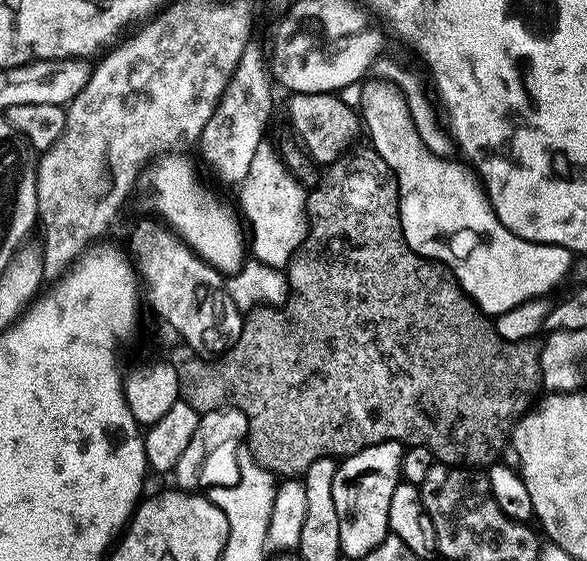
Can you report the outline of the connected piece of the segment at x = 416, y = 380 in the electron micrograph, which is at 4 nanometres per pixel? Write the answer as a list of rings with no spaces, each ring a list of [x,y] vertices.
[[[371,146],[355,148],[356,147],[353,147],[351,150],[340,154],[335,161],[327,165],[327,167],[323,169],[316,188],[311,189],[311,191],[307,193],[308,236],[301,243],[300,248],[293,254],[292,259],[286,267],[286,275],[290,289],[288,299],[284,304],[276,307],[259,306],[249,311],[247,315],[243,317],[245,318],[244,329],[241,330],[240,337],[234,340],[231,347],[223,354],[217,355],[215,358],[192,358],[196,360],[179,361],[176,373],[180,379],[180,394],[183,403],[201,414],[212,412],[216,408],[226,408],[229,406],[237,408],[242,414],[246,414],[246,418],[248,419],[248,435],[246,440],[252,449],[252,456],[266,471],[280,478],[303,477],[304,471],[314,462],[318,462],[318,458],[322,458],[323,456],[330,456],[333,458],[351,456],[354,452],[361,452],[366,446],[374,446],[375,444],[381,444],[387,440],[424,444],[432,451],[433,457],[442,464],[451,464],[453,466],[491,466],[501,459],[504,448],[510,444],[510,437],[513,428],[516,426],[516,421],[519,420],[529,408],[533,407],[534,401],[537,399],[536,391],[541,391],[542,385],[539,366],[541,345],[537,343],[535,339],[507,341],[506,338],[500,337],[495,330],[493,321],[485,316],[484,313],[477,308],[476,303],[461,290],[458,281],[452,277],[451,272],[449,272],[443,264],[437,264],[434,260],[428,260],[425,256],[420,256],[414,250],[408,248],[406,238],[402,234],[402,222],[400,221],[400,187],[396,181],[396,175],[393,174],[390,170],[390,166],[386,164],[384,159],[376,153],[375,148]]]

